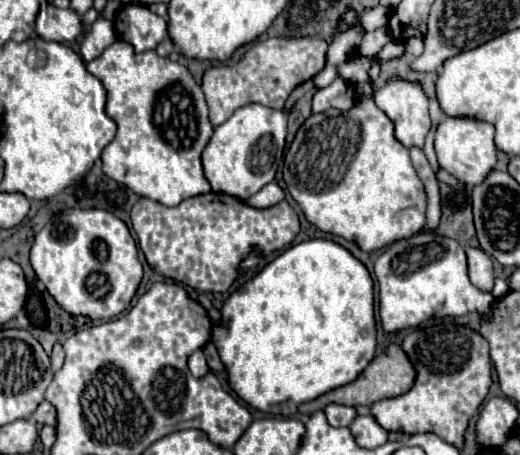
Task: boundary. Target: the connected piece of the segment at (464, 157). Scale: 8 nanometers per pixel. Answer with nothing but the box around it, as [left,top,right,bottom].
[436,117,498,185]

